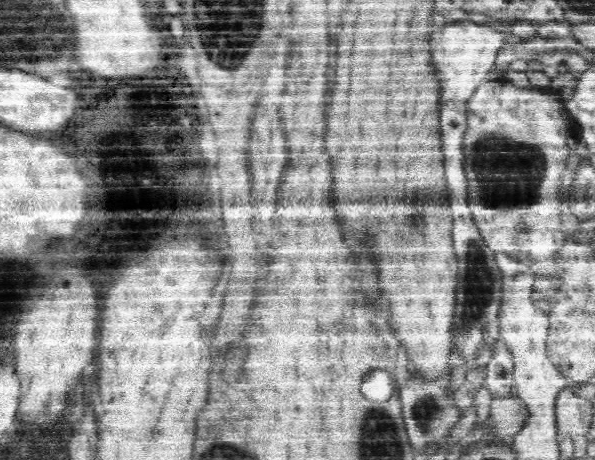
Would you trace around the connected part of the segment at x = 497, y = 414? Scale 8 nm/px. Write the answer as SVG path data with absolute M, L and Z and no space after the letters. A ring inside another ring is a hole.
M517 395L492 398L490 401L490 417L494 422L497 440L503 437L514 437L530 420L531 408Z

